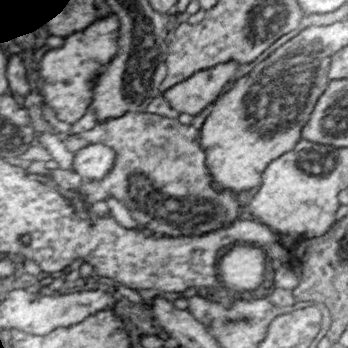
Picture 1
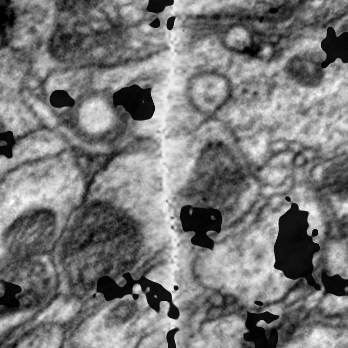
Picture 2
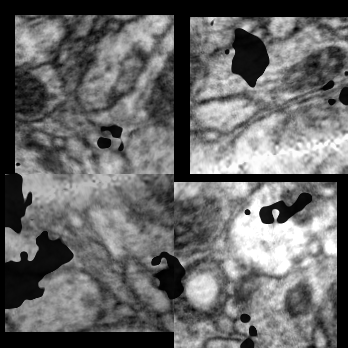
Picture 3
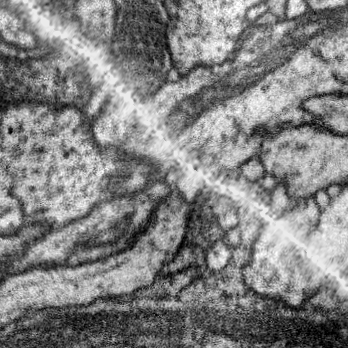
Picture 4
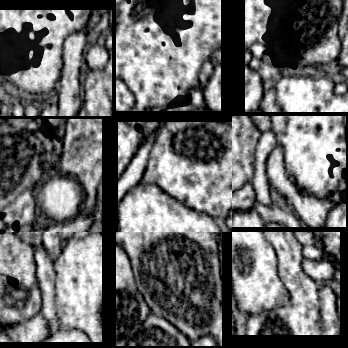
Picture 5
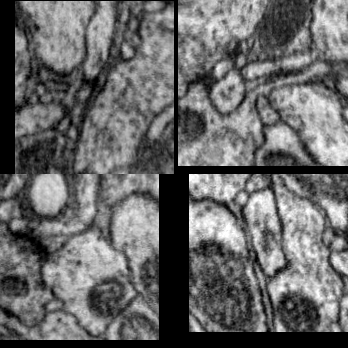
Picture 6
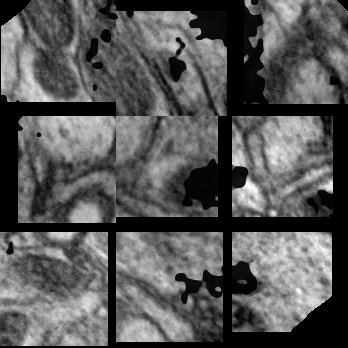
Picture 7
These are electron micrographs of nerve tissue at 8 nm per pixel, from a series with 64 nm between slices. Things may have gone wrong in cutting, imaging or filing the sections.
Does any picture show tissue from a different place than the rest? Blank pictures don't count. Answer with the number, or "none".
4

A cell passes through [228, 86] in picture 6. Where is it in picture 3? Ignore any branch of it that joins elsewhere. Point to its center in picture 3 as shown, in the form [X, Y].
[113, 168]

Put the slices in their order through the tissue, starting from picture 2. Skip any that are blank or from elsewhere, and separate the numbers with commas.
2, 5, 7, 6, 1, 3

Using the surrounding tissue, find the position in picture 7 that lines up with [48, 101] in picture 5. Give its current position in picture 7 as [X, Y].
[121, 304]

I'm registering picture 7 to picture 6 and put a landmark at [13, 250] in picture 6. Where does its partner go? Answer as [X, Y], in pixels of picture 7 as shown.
[27, 198]

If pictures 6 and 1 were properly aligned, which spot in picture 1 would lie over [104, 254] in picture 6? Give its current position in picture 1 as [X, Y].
[275, 185]

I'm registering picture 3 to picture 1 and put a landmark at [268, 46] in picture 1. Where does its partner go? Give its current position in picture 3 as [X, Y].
[312, 91]

